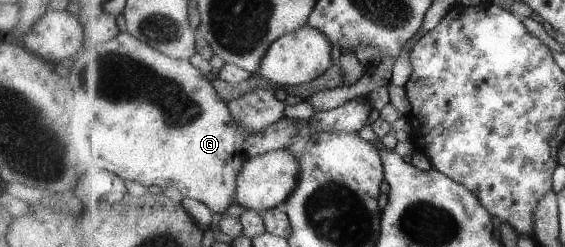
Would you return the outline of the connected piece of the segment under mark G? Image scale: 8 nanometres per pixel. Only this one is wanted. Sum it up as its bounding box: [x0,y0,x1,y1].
[65,30,299,214]

